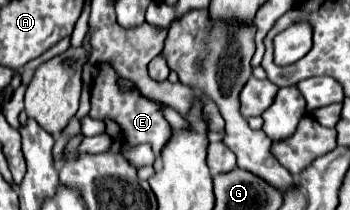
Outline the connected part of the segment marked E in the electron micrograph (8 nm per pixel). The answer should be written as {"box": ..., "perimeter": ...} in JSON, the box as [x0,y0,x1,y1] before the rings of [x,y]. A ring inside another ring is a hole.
{"box":[90,64,172,156],"perimeter":[[[98,64],[98,74],[92,80],[92,90],[90,90],[90,116],[96,120],[112,120],[120,126],[122,142],[128,146],[138,146],[138,144],[150,144],[152,152],[158,156],[160,150],[164,150],[164,144],[172,138],[172,126],[164,118],[164,104],[144,96],[140,88],[122,88],[122,78],[116,70],[112,70],[112,64]]]}

